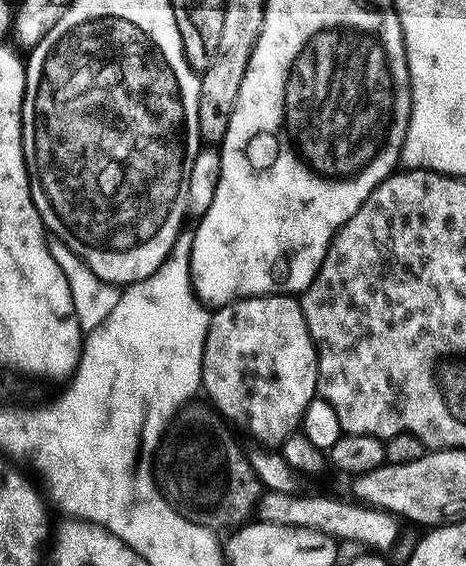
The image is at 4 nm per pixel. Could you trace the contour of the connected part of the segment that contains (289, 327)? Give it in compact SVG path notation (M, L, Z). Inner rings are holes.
M264 295L243 297L218 306L211 313L211 325L207 329L201 385L216 401L214 404L220 414L247 417L248 427L261 440L258 442L267 447L282 446L300 428L309 403L316 400L319 387L317 345L309 335L302 304L291 295Z

